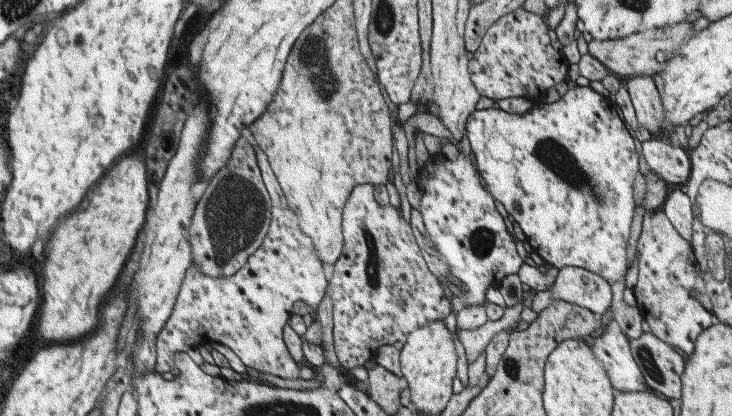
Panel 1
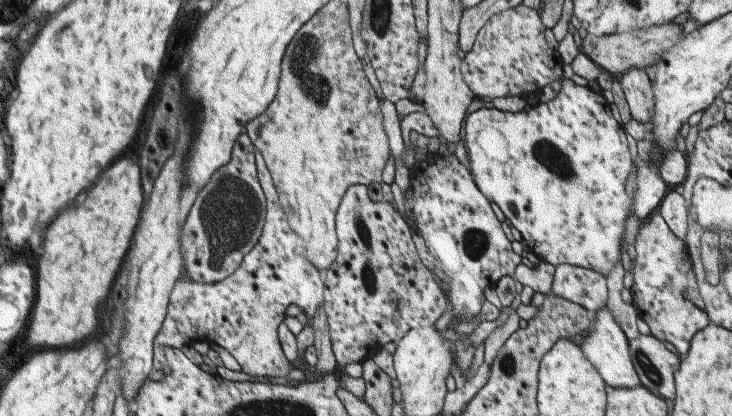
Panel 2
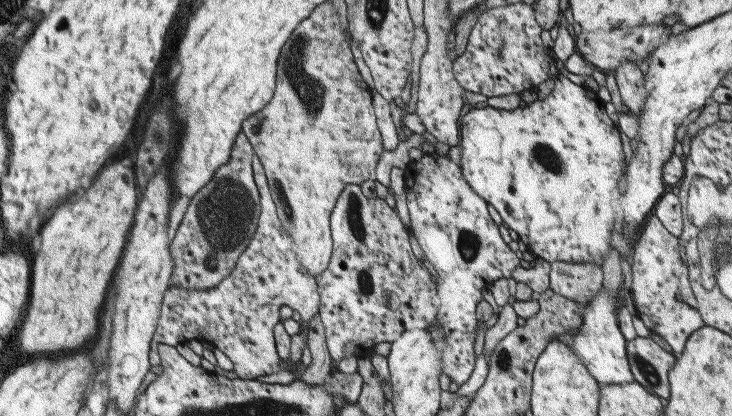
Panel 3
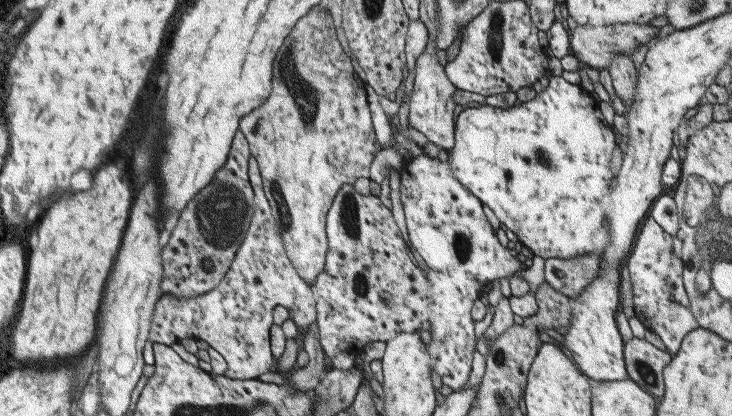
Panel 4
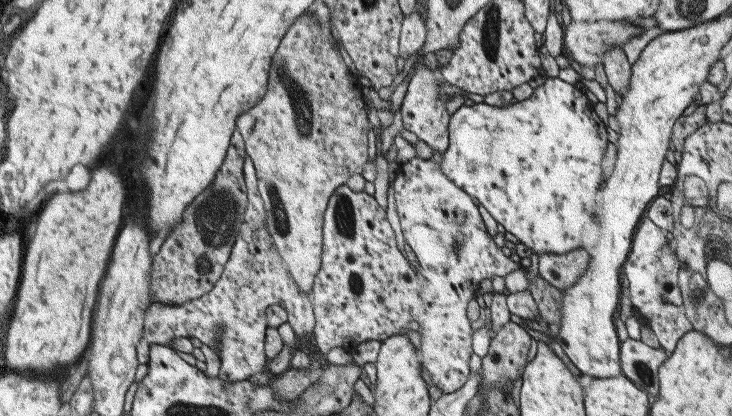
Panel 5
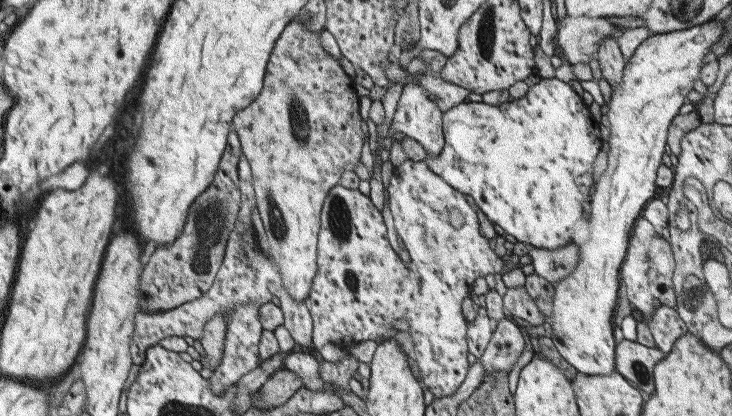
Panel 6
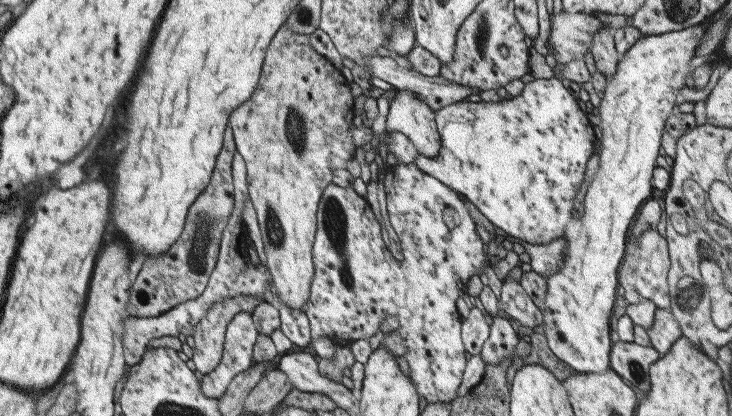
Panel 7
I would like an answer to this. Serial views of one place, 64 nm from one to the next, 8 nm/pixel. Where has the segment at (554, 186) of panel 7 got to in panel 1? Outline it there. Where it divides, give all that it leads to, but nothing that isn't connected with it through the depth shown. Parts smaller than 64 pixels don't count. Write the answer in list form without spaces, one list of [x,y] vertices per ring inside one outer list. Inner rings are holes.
[[[567,84],[567,92],[551,104],[539,104],[537,108],[531,106],[525,114],[507,114],[503,110],[499,110],[497,106],[491,106],[487,110],[475,110],[469,114],[467,124],[465,124],[465,132],[469,142],[465,142],[465,152],[473,156],[473,164],[475,170],[481,178],[483,188],[487,188],[487,194],[501,202],[505,212],[509,216],[513,216],[513,222],[519,226],[519,230],[525,236],[525,242],[529,244],[529,248],[533,250],[533,260],[541,262],[541,264],[549,264],[553,268],[563,268],[563,266],[575,266],[575,268],[585,268],[593,274],[599,274],[601,278],[605,278],[607,282],[615,282],[625,278],[625,242],[629,238],[629,226],[631,226],[631,216],[633,210],[637,208],[637,186],[639,186],[639,170],[637,170],[637,160],[641,156],[635,154],[635,146],[631,140],[631,130],[623,124],[623,120],[617,118],[615,110],[611,108],[611,102],[603,96],[597,94],[591,86],[577,86],[577,84]]]

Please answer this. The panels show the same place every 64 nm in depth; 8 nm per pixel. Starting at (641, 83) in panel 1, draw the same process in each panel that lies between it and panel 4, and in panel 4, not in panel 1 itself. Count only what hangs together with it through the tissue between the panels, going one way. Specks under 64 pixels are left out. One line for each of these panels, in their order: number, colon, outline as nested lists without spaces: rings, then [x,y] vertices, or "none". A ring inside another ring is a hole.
2: [[[633,66],[625,72],[619,72],[615,78],[623,90],[631,118],[643,124],[649,122],[653,114],[653,92],[651,92],[651,82],[645,76],[645,72]]]
3: [[[625,60],[619,64],[619,68],[613,68],[611,72],[615,76],[615,84],[621,96],[621,104],[625,110],[633,116],[643,108],[643,102],[647,98],[647,92],[643,90],[643,74],[635,66],[635,62]]]
4: [[[625,54],[611,56],[607,72],[611,76],[611,84],[613,84],[615,96],[623,104],[631,104],[631,100],[635,96],[635,86],[637,86],[637,70],[633,68],[631,58],[625,56]]]

